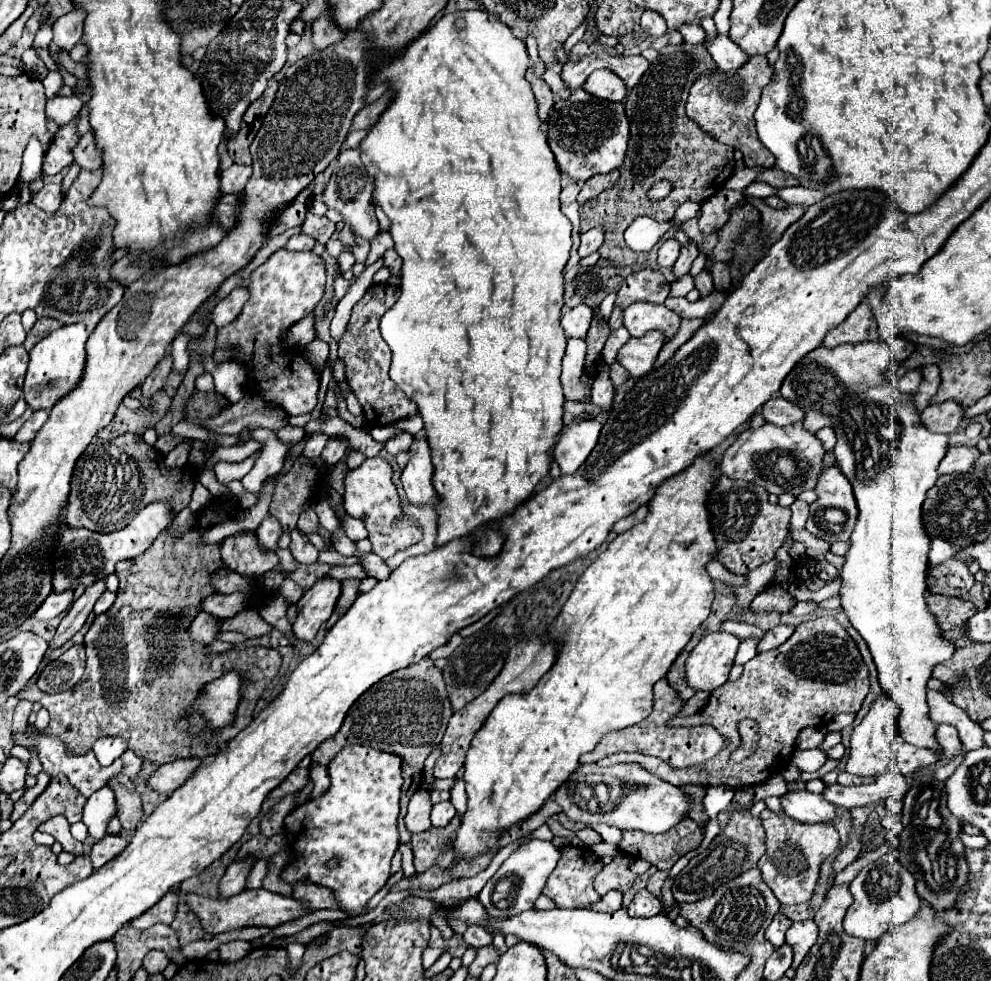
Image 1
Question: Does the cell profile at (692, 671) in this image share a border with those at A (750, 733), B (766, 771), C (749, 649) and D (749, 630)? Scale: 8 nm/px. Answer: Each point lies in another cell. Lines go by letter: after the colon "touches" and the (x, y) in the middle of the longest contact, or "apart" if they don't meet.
A: apart
B: touches (719, 686)
C: touches (736, 652)
D: touches (732, 634)

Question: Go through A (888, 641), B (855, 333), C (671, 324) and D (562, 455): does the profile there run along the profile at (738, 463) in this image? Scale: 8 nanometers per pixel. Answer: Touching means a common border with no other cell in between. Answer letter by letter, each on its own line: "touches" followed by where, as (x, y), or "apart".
A: touches (807, 428)
B: apart
C: apart
D: apart

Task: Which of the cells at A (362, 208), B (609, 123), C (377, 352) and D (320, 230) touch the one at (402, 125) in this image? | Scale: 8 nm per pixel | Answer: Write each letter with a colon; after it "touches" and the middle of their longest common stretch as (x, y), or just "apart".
A: touches (369, 174)
B: touches (552, 152)
C: touches (390, 354)
D: apart

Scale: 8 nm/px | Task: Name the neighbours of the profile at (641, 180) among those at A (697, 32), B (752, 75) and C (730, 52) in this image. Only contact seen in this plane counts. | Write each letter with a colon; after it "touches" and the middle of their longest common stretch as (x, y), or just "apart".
A: touches (692, 43)
B: touches (695, 121)
C: touches (712, 58)

